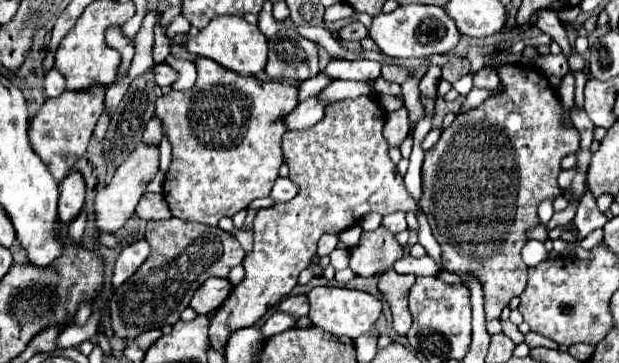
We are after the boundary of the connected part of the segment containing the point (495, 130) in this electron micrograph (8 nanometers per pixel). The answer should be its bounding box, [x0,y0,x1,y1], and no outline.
[419,64,581,320]

